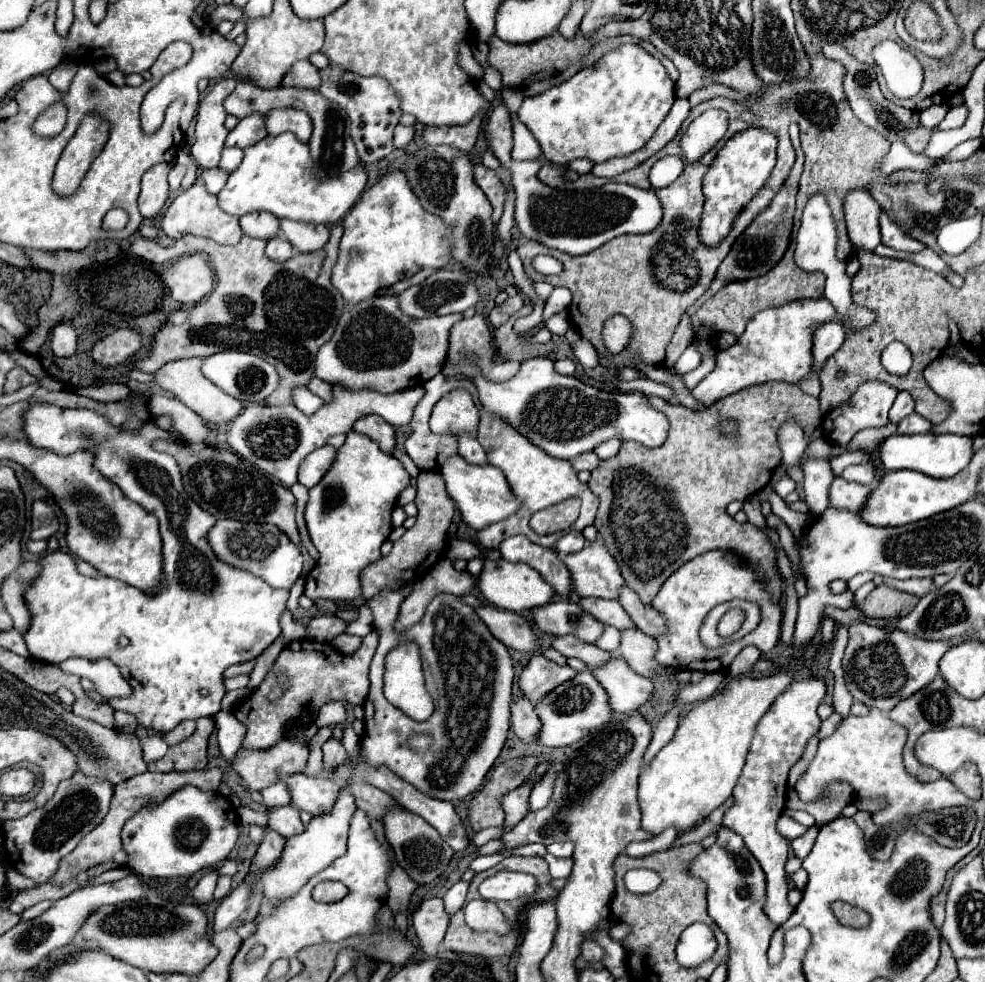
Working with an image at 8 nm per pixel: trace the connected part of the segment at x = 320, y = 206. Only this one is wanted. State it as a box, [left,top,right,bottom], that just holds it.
[219,132,365,226]

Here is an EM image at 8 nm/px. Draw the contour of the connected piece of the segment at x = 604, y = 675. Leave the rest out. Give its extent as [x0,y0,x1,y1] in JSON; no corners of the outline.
[593,656,653,714]

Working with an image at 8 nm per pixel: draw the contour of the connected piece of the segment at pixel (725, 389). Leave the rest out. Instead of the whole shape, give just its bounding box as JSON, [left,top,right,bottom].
[691,298,835,406]

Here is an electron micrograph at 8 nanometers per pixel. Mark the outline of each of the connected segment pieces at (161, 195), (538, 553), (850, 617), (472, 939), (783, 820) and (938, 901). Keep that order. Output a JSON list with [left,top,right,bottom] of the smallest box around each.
[[139,164,171,218],[501,536,581,602],[825,606,865,624],[443,912,517,958],[777,814,807,840],[931,880,951,928]]

